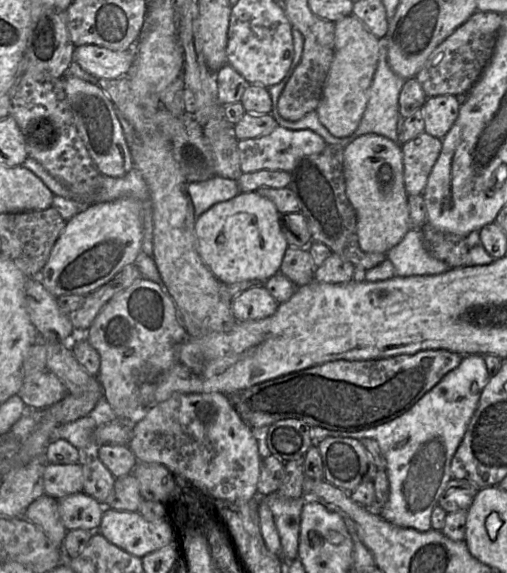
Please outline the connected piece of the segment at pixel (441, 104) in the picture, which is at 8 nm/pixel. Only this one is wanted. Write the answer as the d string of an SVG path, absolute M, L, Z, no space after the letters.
M438 95L427 98L422 109L424 131L443 139L458 118L460 103L455 95Z

